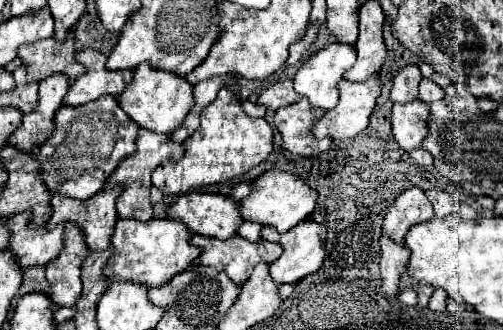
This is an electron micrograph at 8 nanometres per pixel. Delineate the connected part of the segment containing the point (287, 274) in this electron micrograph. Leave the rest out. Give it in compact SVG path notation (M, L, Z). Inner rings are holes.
M310 219L298 223L298 225L292 227L288 233L278 233L274 227L262 227L260 237L284 247L282 255L280 255L274 263L270 263L270 277L272 277L274 283L278 283L278 285L296 283L296 281L304 279L306 275L314 273L314 271L322 265L324 255L326 255L326 247L324 247L326 229L324 229L324 225L318 225L318 223L310 221Z

